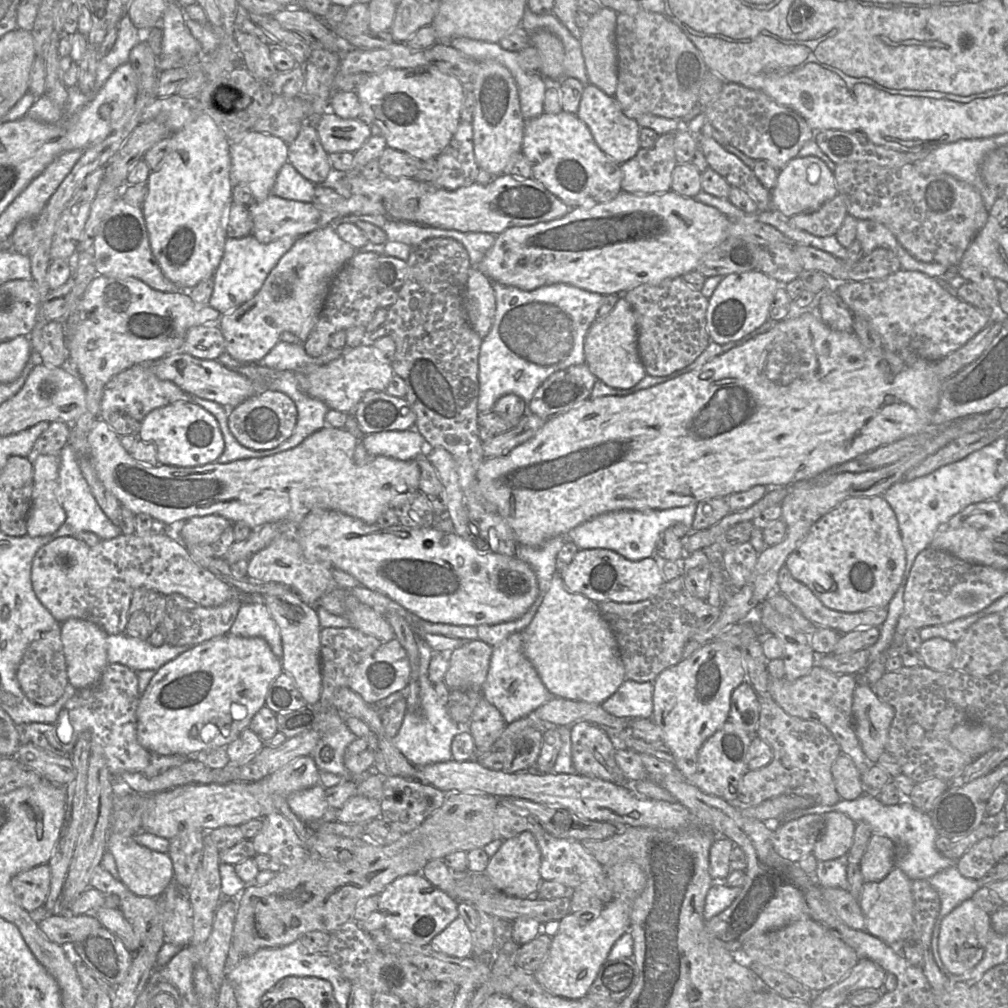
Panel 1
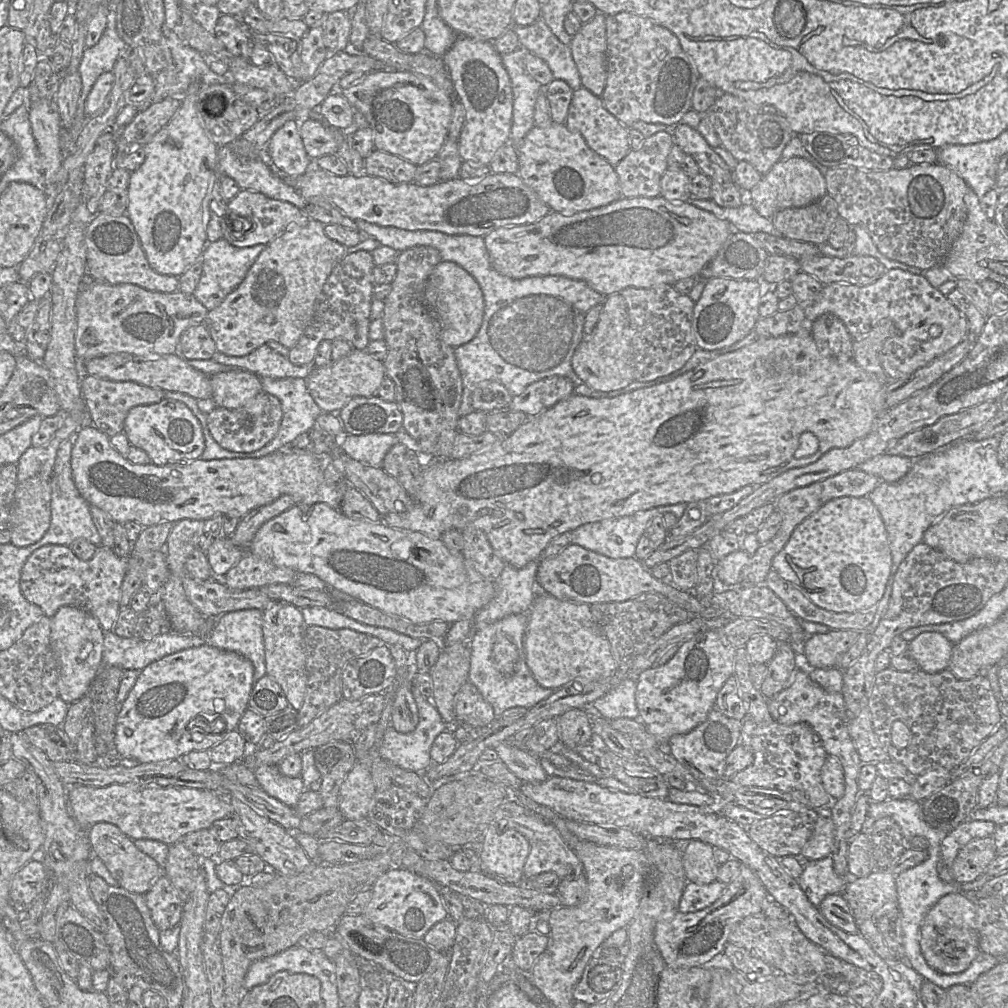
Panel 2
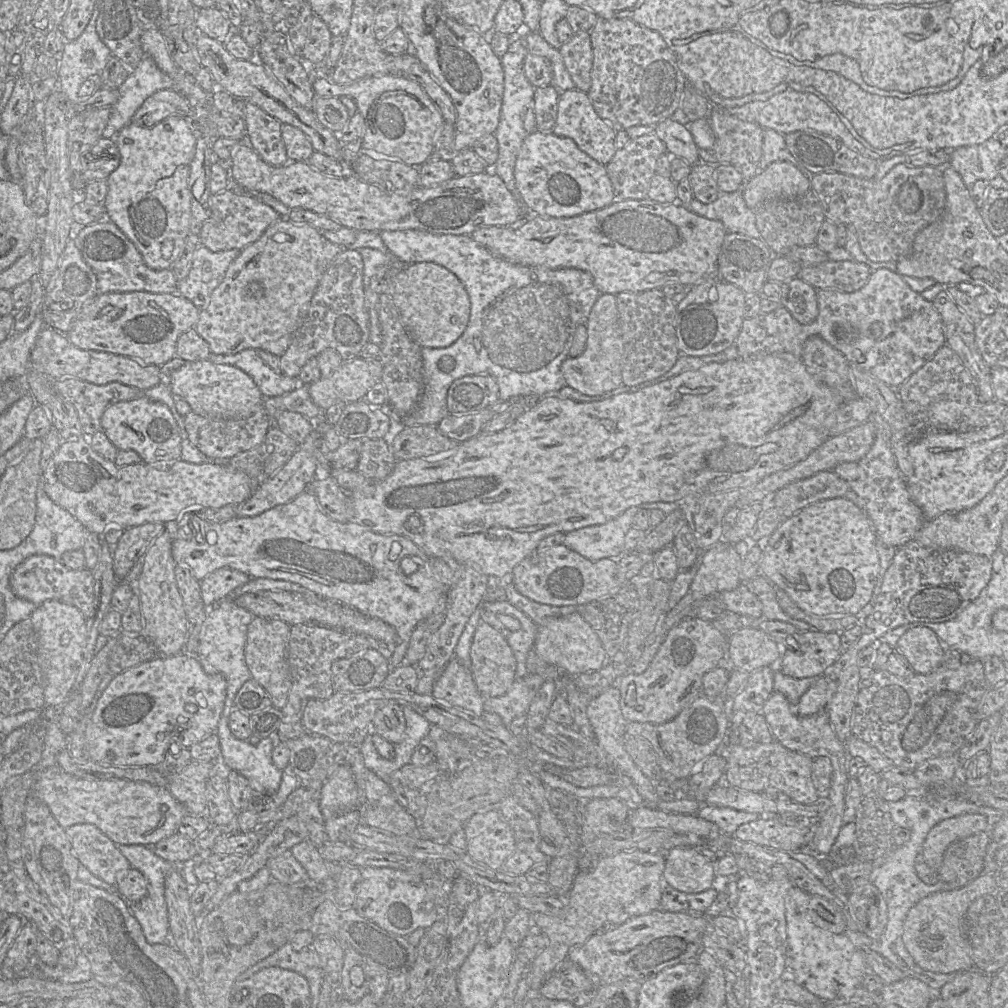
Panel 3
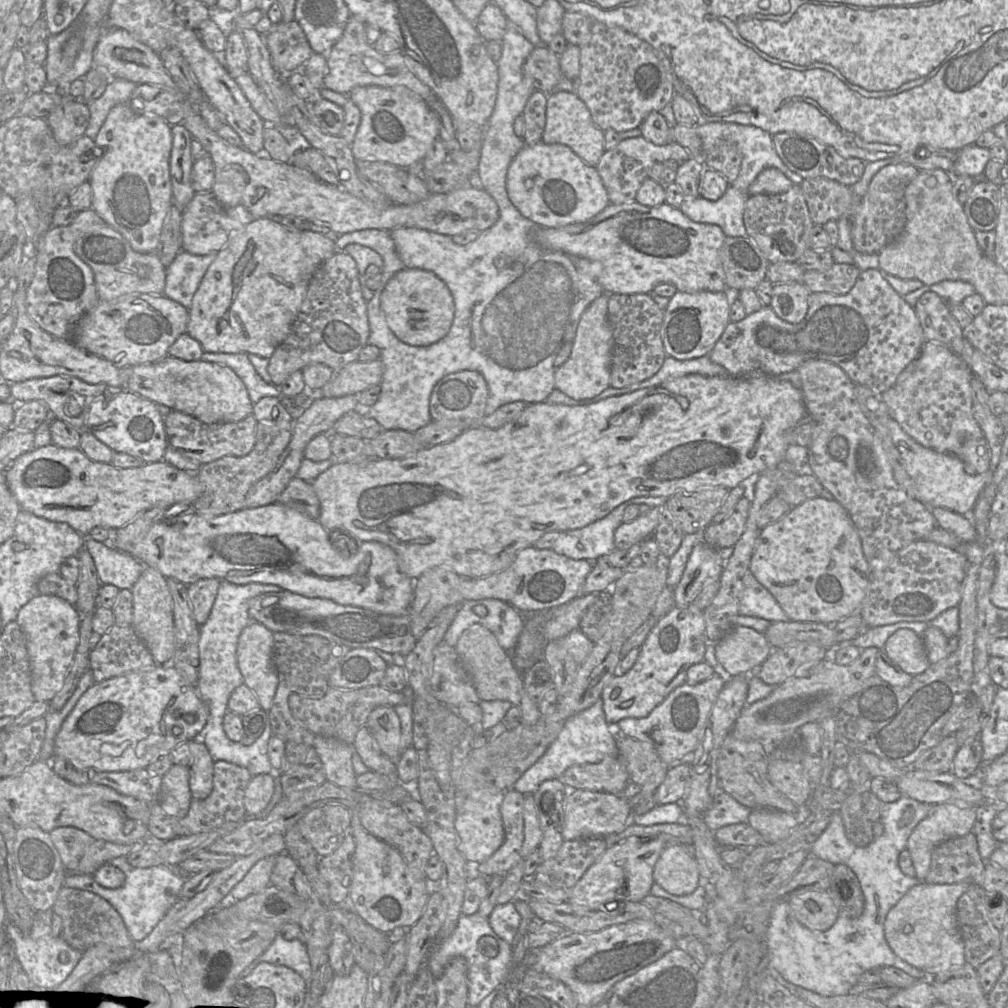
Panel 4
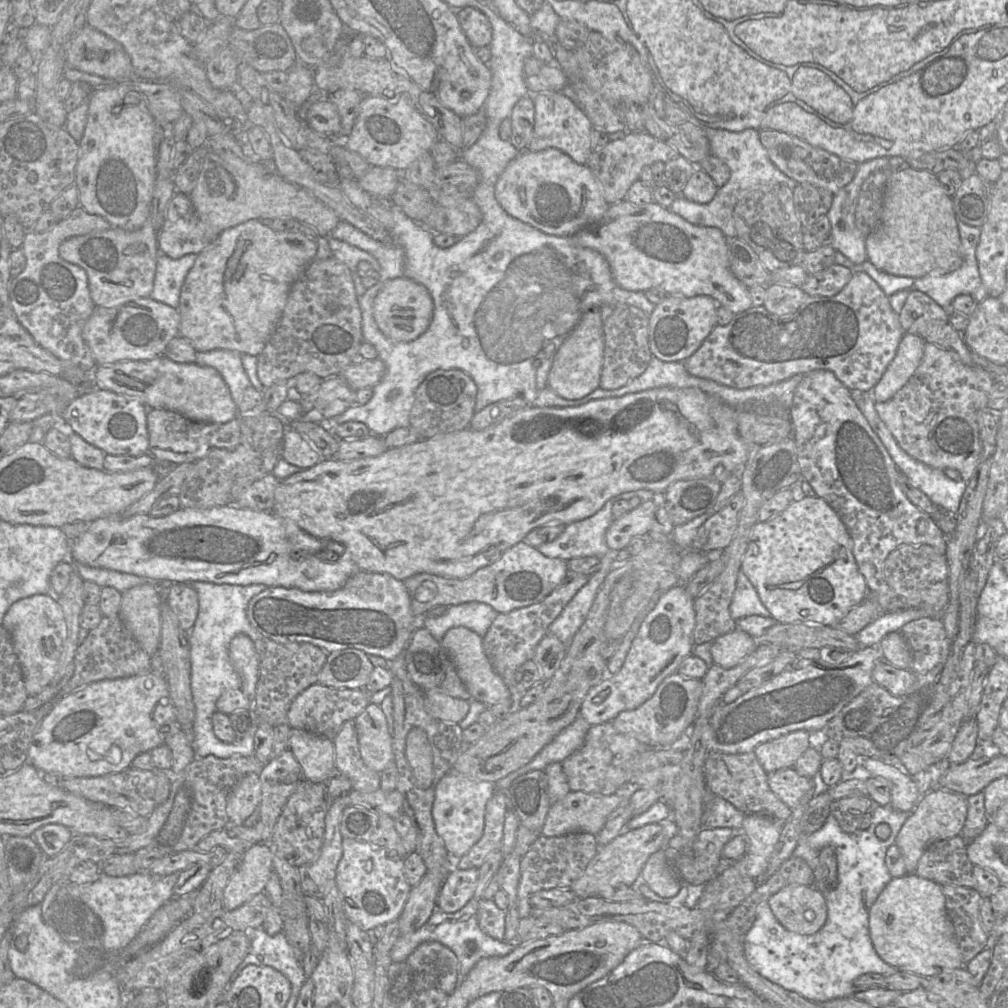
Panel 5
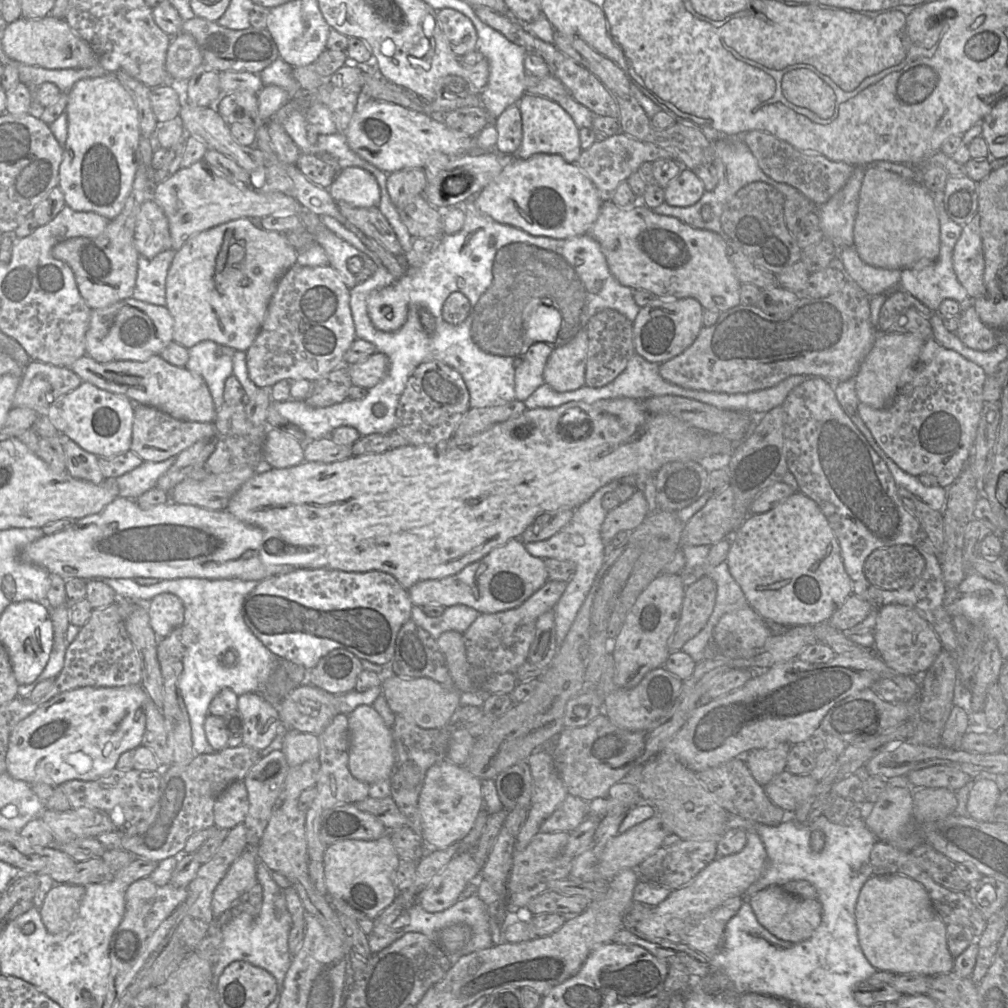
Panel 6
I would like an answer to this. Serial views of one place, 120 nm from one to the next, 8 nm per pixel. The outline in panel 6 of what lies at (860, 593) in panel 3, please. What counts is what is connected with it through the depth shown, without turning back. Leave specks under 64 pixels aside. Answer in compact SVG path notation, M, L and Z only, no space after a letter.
M795 492L774 508L750 514L730 536L726 563L741 587L749 606L765 621L784 626L827 622L843 601L853 594L853 581L847 574L839 542L817 503Z

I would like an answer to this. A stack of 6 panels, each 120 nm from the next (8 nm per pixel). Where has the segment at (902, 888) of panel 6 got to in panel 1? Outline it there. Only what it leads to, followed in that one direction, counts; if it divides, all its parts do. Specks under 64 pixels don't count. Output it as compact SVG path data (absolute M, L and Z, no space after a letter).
M972 899L965 900L944 916L939 926L938 953L945 969L954 976L973 970L984 957L991 930L989 914Z

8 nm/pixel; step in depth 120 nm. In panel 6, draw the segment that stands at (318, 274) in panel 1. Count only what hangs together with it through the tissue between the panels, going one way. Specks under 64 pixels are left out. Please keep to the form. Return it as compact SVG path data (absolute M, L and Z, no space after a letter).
M248 218L232 220L192 235L183 246L175 252L166 278L166 308L169 310L174 320L173 341L189 349L201 341L210 340L231 347L236 351L246 352L261 329L268 304L276 290L279 279L288 269L296 264L297 258L298 251L288 243L284 233L257 228Z

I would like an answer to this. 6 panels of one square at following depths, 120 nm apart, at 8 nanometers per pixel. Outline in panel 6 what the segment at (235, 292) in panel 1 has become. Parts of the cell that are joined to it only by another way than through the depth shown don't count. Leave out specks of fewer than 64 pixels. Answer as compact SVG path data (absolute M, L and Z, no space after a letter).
M167 250L152 258L140 255L133 299L166 306L166 278L175 252Z

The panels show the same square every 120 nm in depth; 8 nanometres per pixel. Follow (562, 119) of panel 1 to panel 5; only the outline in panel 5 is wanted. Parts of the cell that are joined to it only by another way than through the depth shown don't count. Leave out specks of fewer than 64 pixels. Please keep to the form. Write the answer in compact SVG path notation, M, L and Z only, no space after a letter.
M556 148L537 152L521 151L499 177L495 186L495 197L510 216L546 234L555 236L574 235L600 220L610 206L591 169L585 164L576 163L571 157Z

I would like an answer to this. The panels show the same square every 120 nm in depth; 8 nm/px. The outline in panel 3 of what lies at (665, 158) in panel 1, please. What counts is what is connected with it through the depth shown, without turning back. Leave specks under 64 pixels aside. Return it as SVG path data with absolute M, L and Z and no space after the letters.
M655 133L631 139L623 148L618 149L606 165L614 189L615 201L648 199L651 180L656 174L657 161L666 152L664 142Z

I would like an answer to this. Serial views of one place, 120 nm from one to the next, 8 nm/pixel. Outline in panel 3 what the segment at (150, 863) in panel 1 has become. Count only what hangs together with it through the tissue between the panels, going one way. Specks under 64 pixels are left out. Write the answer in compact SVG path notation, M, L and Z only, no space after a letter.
M78 824L66 828L65 831L80 864L108 884L115 885L117 874L132 868L129 861L121 853L120 846L114 843L95 825Z

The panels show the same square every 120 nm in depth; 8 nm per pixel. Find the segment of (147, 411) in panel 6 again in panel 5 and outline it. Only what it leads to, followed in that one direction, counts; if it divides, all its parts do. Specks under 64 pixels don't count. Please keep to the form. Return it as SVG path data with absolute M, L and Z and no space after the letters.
M149 409L147 412L149 438L148 454L155 460L166 460L174 465L192 462L203 458L212 449L234 449L241 439L239 421L235 418L227 423L195 422L176 411Z

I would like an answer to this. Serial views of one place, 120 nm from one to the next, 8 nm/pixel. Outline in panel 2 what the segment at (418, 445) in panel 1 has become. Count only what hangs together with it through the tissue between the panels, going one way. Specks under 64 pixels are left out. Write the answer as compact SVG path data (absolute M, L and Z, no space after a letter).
M340 433L336 437L341 437L340 448L352 459L357 460L363 465L370 467L381 467L384 457L388 451L397 443L400 443L395 434L366 434L366 435L348 435L343 440L343 435Z

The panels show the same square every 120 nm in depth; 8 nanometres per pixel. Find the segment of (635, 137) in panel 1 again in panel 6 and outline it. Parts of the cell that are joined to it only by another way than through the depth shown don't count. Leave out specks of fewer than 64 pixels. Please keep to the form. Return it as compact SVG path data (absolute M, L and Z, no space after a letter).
M525 94L517 103L522 120L522 141L515 156L528 159L536 154L557 154L568 163L577 164L583 151L580 145L579 128L559 103L542 96Z

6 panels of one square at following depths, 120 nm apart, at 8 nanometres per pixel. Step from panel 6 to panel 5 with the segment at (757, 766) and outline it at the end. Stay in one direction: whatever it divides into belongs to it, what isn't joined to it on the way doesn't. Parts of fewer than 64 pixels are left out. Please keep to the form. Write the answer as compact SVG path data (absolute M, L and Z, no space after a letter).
M796 730L767 743L758 745L754 750L759 763L767 774L793 767L797 759L817 738L806 730Z

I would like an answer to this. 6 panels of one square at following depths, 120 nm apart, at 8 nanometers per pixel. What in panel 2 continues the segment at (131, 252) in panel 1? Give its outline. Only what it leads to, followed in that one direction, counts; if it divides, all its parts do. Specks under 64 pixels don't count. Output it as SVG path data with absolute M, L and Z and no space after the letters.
M96 214L85 232L87 275L95 281L112 285L134 284L150 291L172 293L180 291L193 295L203 270L202 257L198 257L179 277L156 272L149 264L135 228L126 215Z

